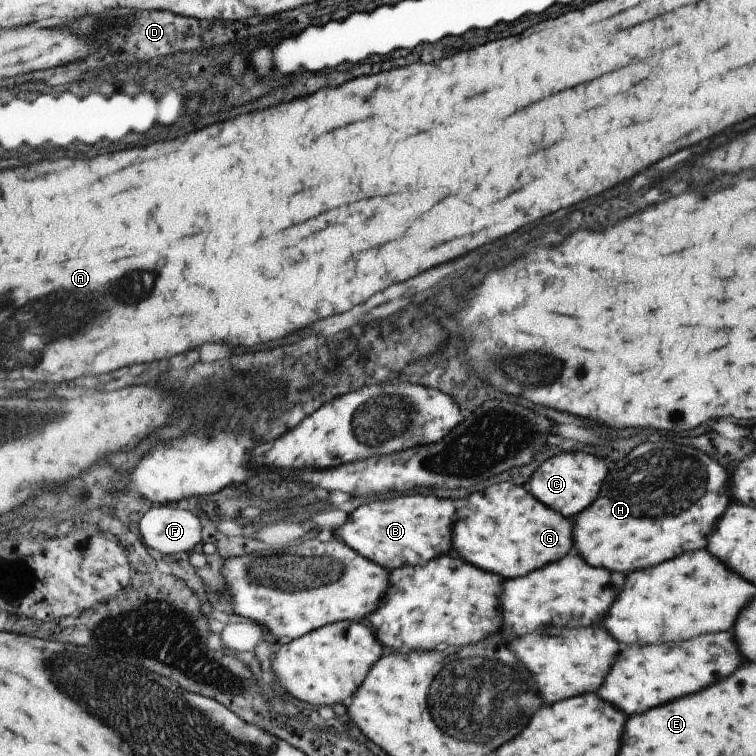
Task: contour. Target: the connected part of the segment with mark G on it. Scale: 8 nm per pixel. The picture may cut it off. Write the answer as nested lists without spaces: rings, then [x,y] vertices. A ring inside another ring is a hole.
[[[502,482],[486,488],[484,492],[472,494],[464,504],[456,504],[456,524],[454,524],[454,548],[460,556],[494,574],[504,574],[504,578],[526,576],[550,562],[564,558],[572,550],[572,522],[550,508],[542,508],[540,501],[532,498],[528,490]]]

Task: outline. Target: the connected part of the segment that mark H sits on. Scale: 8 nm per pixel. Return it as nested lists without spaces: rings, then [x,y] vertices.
[[[646,442],[634,448],[626,458],[610,462],[608,468],[610,474],[602,484],[600,498],[574,518],[574,548],[590,566],[630,574],[634,570],[650,568],[676,558],[682,554],[682,548],[684,552],[706,548],[708,534],[714,530],[716,522],[730,504],[726,488],[731,478],[728,478],[726,470],[716,460],[710,462],[710,456],[700,450],[696,456],[696,450],[690,446],[674,442]]]

